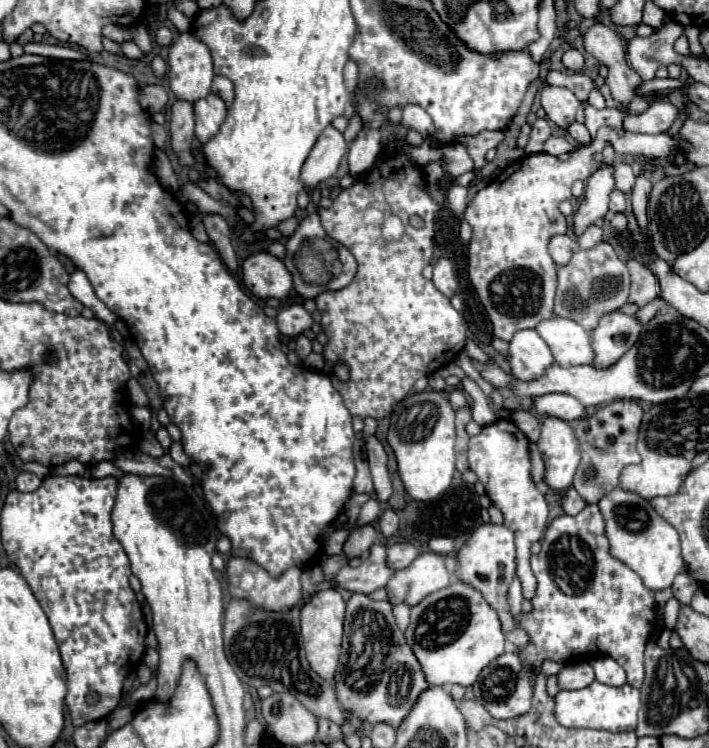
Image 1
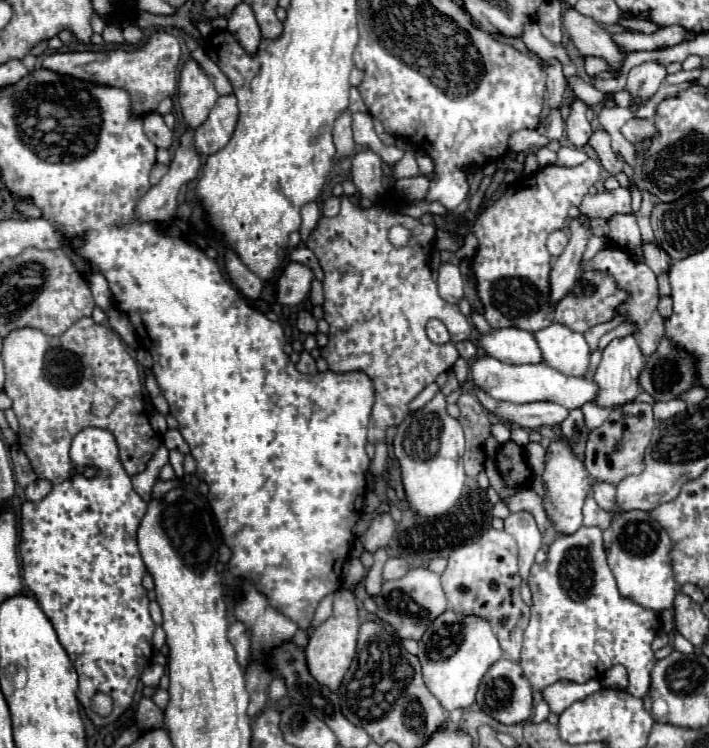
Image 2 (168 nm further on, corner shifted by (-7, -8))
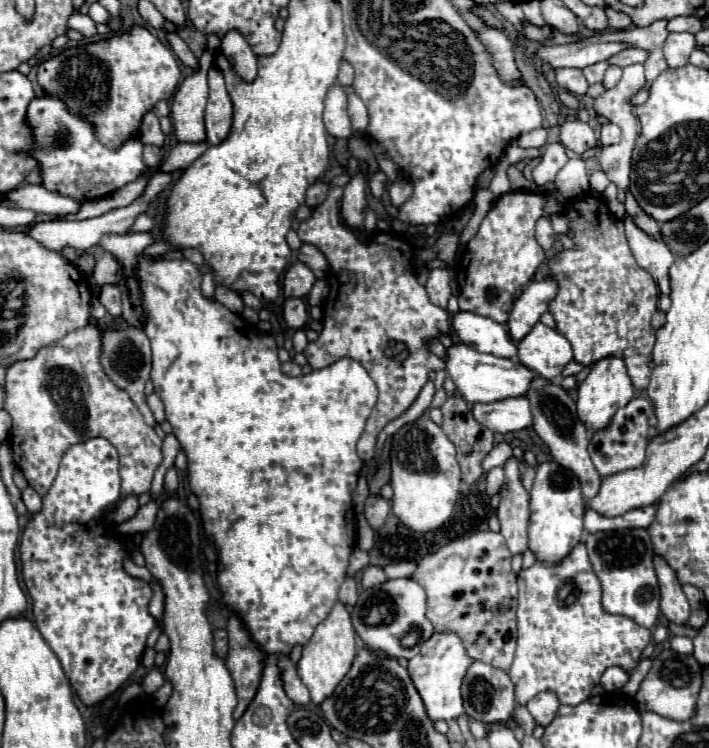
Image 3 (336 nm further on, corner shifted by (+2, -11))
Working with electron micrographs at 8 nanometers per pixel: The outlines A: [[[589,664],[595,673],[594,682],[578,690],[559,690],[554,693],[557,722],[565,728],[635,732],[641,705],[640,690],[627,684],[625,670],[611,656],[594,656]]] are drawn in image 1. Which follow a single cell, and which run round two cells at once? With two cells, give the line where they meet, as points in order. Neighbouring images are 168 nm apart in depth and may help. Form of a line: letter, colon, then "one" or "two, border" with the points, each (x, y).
A: two, border (594, 679), (611, 685), (626, 683)

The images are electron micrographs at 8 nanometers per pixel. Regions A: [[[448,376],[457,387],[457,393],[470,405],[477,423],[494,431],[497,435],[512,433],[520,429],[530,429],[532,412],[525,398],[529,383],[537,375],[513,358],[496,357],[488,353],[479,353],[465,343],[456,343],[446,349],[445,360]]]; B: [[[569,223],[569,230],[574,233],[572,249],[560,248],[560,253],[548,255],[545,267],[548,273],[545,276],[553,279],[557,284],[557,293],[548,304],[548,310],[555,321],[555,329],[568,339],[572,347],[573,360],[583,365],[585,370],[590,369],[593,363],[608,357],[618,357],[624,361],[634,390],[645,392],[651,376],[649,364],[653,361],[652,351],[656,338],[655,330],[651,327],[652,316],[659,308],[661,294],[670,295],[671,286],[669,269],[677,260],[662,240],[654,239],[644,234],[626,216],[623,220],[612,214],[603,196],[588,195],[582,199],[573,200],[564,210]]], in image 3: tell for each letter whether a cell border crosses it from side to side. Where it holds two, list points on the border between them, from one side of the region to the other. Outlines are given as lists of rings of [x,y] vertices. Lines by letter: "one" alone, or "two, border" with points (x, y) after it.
A: two, border (524, 396), (509, 395), (490, 402), (474, 402), (470, 405)
B: two, border (623, 220), (624, 233), (631, 255), (652, 277), (661, 293)

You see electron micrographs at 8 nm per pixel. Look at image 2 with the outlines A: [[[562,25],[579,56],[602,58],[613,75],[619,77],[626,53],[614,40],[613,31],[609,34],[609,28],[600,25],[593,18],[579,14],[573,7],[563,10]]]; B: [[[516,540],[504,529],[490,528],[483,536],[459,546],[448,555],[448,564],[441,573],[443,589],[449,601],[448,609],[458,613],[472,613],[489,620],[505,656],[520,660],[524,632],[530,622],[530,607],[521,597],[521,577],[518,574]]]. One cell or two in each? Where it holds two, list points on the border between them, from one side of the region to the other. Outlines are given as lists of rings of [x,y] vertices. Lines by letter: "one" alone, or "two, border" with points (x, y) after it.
A: one
B: one

